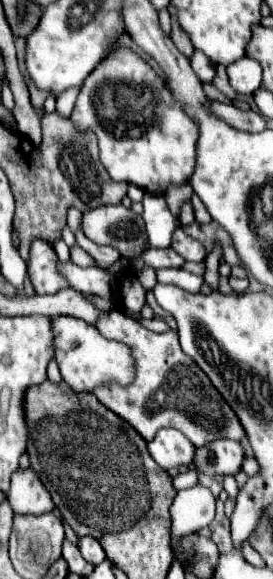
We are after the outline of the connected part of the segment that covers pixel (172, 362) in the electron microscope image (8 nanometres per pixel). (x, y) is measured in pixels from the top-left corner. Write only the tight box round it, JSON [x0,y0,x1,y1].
[93,312,245,446]

